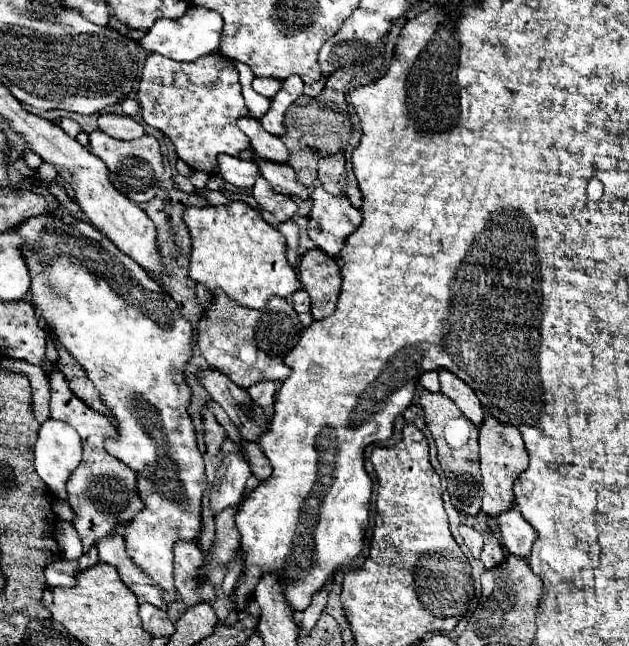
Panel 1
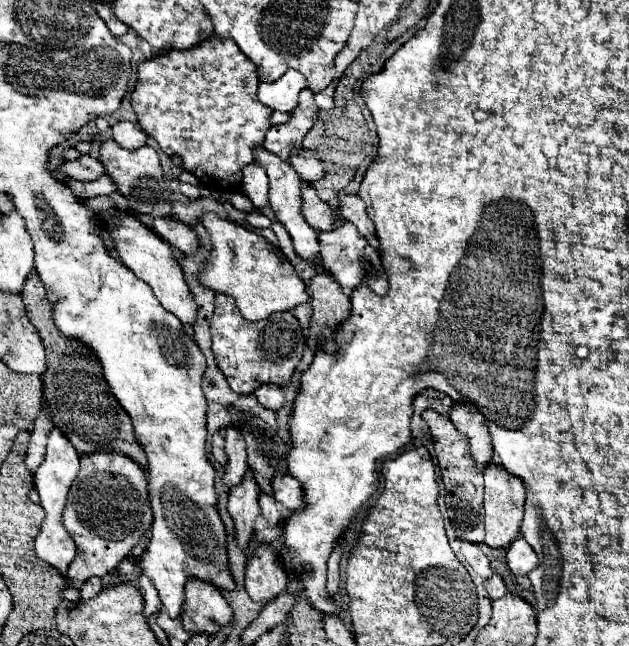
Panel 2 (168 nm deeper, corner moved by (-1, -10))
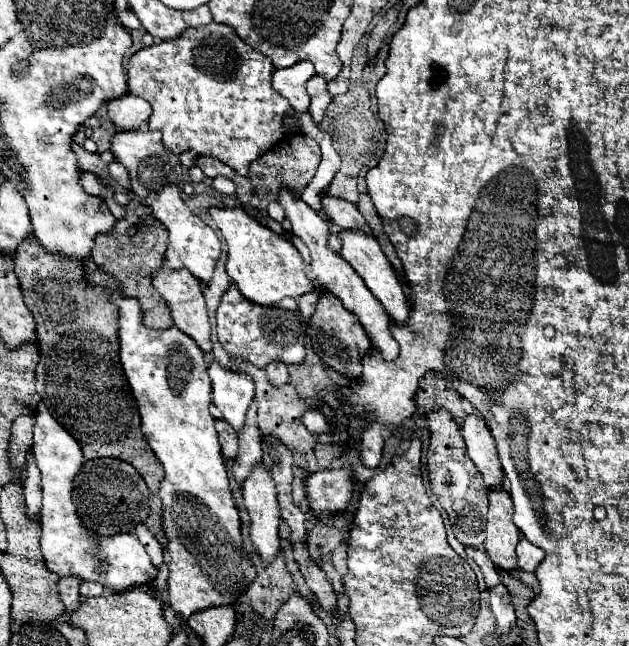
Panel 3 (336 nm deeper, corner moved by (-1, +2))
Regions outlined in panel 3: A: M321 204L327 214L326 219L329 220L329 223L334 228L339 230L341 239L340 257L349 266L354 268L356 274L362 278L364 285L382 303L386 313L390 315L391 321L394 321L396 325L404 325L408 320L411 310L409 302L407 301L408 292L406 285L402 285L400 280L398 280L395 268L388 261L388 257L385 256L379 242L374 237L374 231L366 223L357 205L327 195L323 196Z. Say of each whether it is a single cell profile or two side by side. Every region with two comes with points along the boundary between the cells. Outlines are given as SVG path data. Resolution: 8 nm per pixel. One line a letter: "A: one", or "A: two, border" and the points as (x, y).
A: two, border (339, 230), (359, 229), (373, 237)

